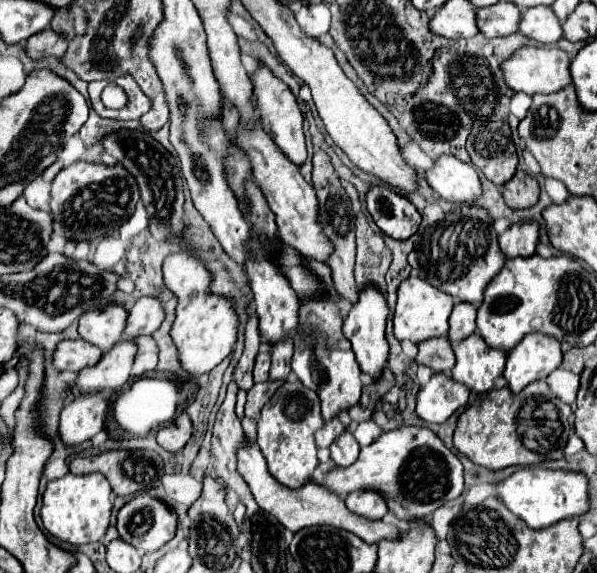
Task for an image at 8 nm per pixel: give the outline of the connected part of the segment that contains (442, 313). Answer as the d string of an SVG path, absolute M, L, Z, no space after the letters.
M410 276L398 286L398 302L394 310L394 338L400 342L410 340L414 344L420 344L424 340L444 336L448 332L448 318L452 308L454 308L454 298L434 288L432 284L416 276Z

